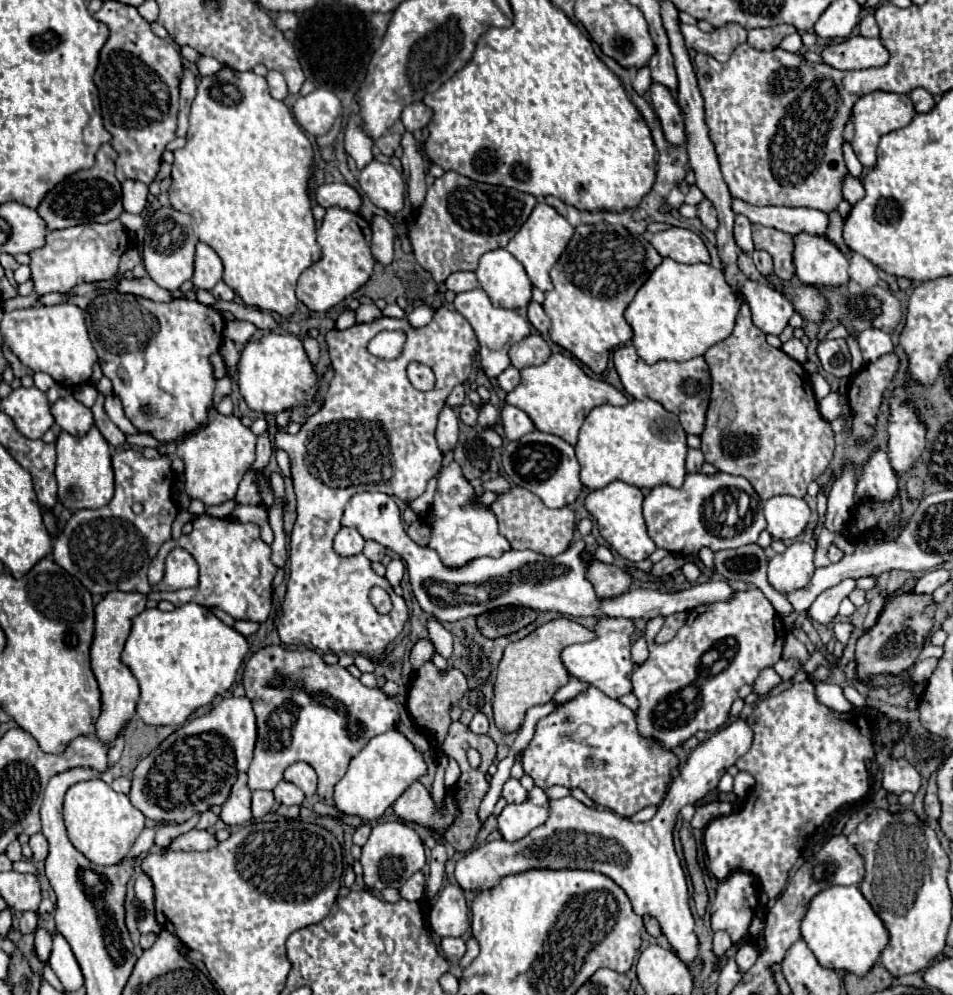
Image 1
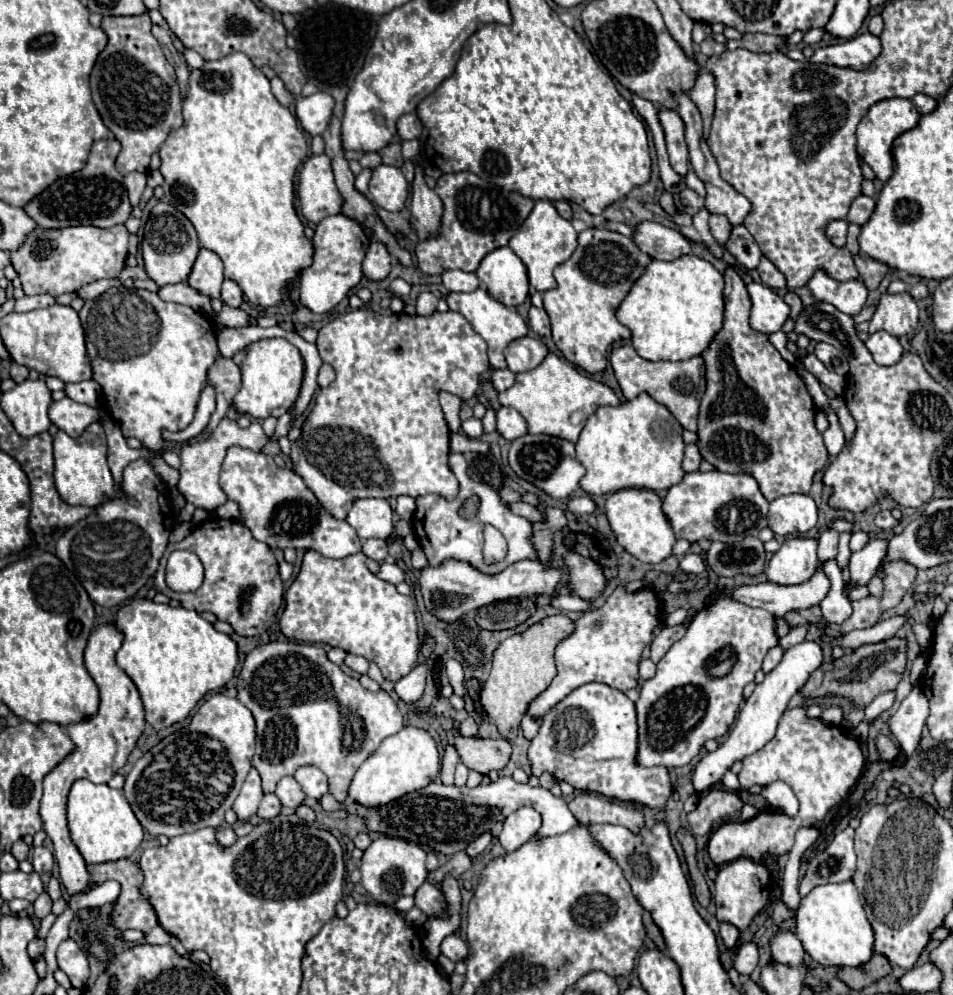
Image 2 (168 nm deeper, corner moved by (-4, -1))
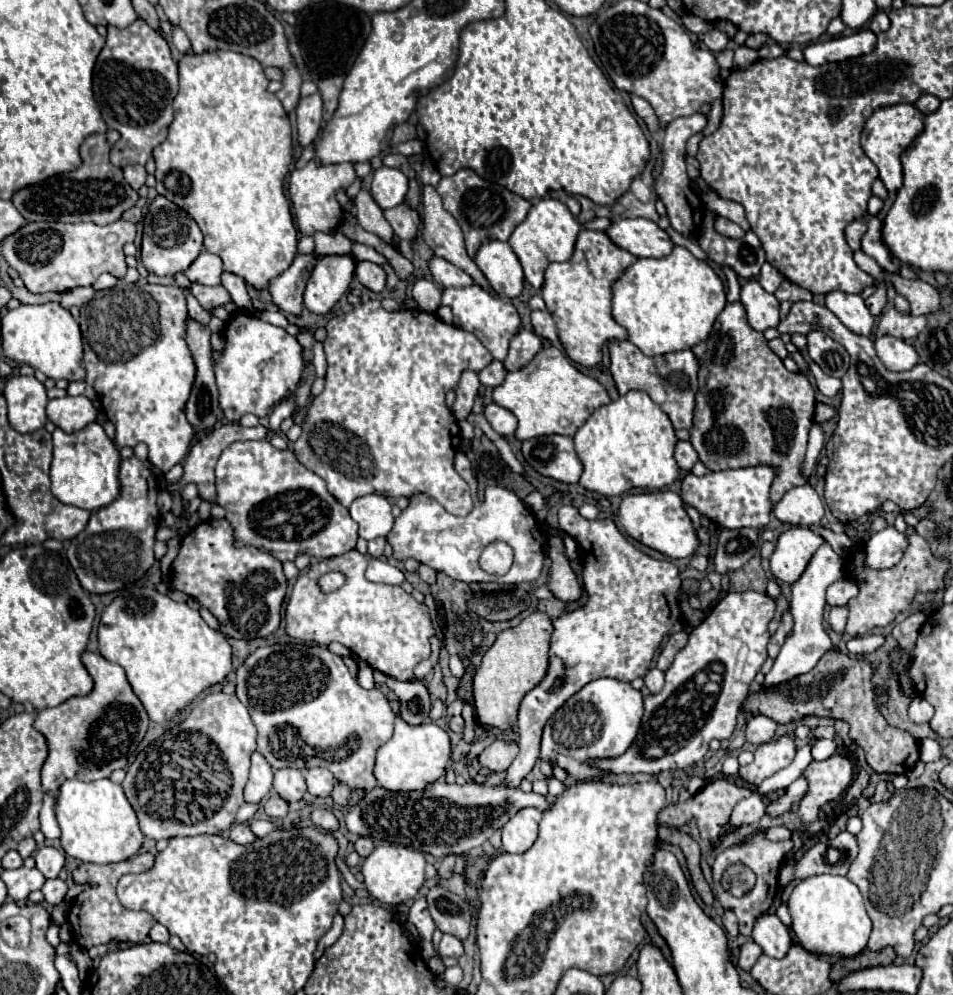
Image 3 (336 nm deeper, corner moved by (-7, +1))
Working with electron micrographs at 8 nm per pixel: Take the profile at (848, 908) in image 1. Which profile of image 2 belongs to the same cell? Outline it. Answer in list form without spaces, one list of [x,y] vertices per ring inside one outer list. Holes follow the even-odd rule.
[[[848,882],[814,886],[796,910],[796,936],[804,950],[822,966],[860,966],[872,956],[874,932],[864,916],[860,894]]]

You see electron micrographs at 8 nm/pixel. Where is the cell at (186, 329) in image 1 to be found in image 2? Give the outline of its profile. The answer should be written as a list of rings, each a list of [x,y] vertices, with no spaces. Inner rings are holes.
[[[124,286],[110,288],[102,296],[86,300],[78,314],[86,332],[86,356],[94,372],[92,380],[102,388],[108,414],[120,424],[124,438],[138,438],[144,448],[162,454],[160,430],[184,430],[194,418],[200,392],[206,384],[206,372],[218,354],[216,336],[212,334],[214,322],[184,304],[164,302],[156,292],[128,290]]]

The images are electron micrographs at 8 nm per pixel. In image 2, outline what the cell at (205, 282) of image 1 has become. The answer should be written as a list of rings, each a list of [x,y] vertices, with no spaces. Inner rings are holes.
[[[200,248],[194,268],[188,276],[188,284],[192,284],[192,288],[200,288],[200,292],[208,292],[211,299],[218,299],[222,280],[224,280],[224,266],[220,256],[206,248]]]

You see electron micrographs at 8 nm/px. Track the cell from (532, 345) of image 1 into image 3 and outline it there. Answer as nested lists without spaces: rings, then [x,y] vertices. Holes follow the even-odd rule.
[[[521,330],[521,332],[511,340],[509,354],[507,354],[503,366],[505,366],[507,370],[511,370],[511,372],[513,372],[513,370],[521,370],[521,368],[525,368],[525,366],[537,356],[537,352],[539,352],[541,348],[543,348],[543,346],[541,346],[539,336],[535,336],[535,334],[529,332],[529,330]]]

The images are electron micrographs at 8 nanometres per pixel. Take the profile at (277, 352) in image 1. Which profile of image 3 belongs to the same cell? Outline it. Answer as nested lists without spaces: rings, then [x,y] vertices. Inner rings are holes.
[[[233,312],[223,328],[227,342],[223,354],[215,358],[215,378],[219,388],[219,404],[229,422],[239,422],[245,414],[269,416],[269,408],[287,400],[301,380],[303,358],[295,336],[283,328],[267,324],[245,312]]]

